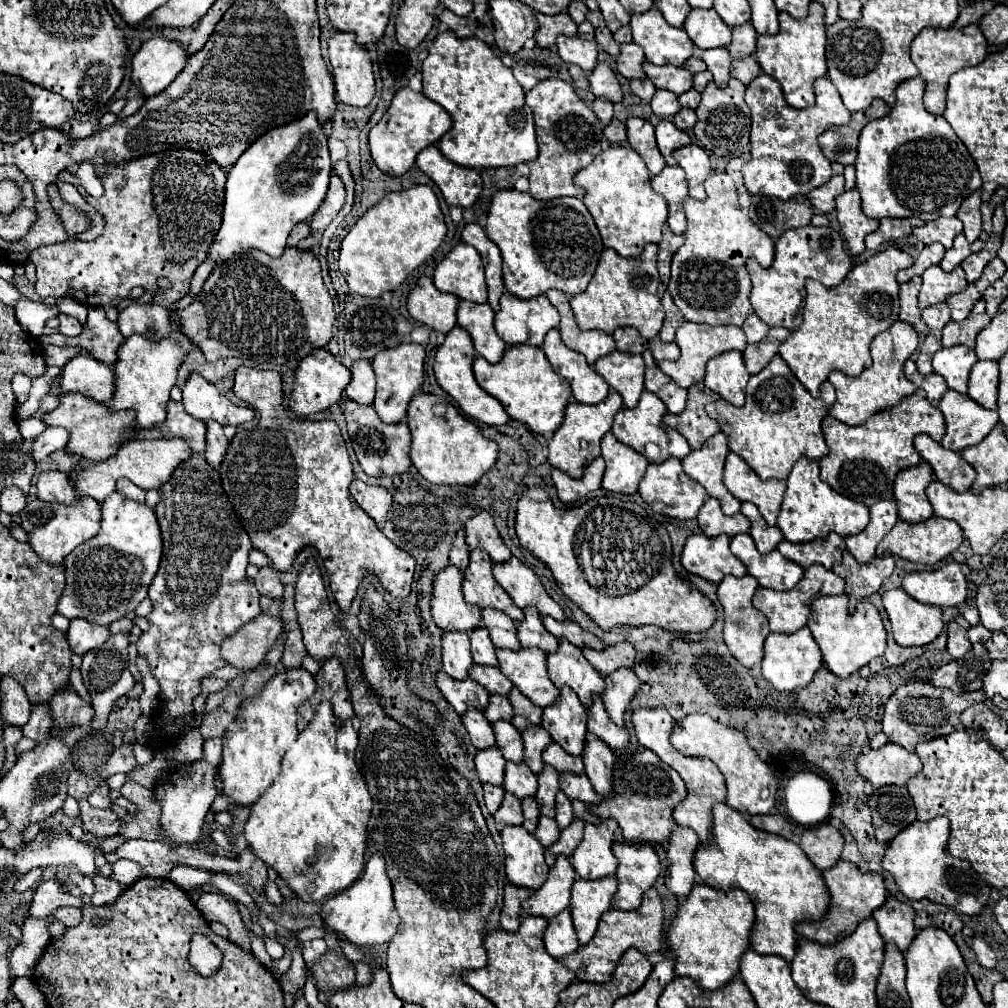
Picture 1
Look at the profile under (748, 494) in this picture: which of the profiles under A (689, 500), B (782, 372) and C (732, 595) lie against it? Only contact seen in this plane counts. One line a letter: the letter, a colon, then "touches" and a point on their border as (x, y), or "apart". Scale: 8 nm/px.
A: apart
B: touches (753, 469)
C: apart

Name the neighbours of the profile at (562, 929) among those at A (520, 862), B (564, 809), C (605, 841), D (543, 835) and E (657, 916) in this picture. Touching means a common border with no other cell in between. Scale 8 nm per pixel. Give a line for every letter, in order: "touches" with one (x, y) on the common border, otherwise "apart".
A: apart
B: apart
C: apart
D: apart
E: touches (570, 953)

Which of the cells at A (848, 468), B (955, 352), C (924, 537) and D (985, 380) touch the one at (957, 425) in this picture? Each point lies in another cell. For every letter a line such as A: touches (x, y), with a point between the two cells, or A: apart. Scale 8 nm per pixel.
A: touches (944, 422)
B: touches (957, 392)
C: apart
D: touches (979, 404)

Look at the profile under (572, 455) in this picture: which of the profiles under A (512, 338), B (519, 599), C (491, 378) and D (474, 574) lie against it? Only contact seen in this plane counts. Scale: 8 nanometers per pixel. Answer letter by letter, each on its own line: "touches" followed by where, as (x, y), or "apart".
A: apart
B: apart
C: touches (562, 421)
D: apart

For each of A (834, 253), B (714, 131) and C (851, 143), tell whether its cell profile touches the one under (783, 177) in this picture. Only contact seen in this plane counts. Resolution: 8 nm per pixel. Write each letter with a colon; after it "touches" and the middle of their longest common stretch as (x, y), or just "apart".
A: apart
B: touches (746, 103)
C: touches (824, 131)

